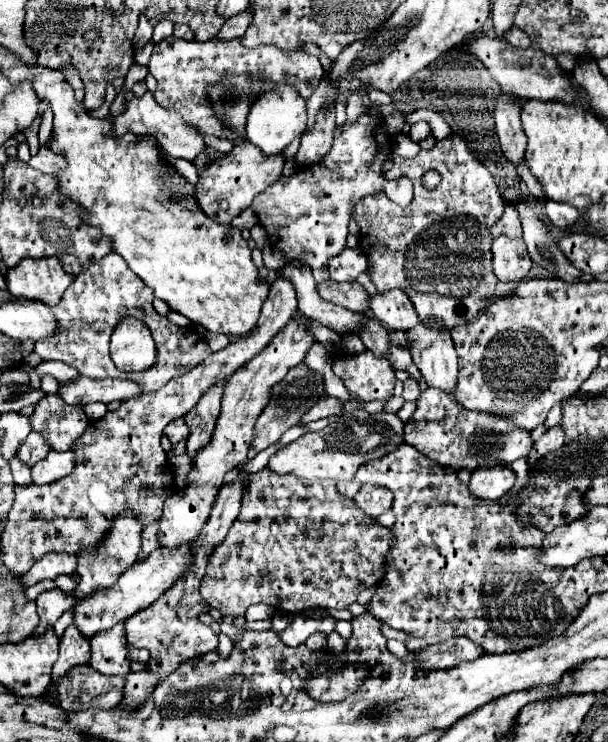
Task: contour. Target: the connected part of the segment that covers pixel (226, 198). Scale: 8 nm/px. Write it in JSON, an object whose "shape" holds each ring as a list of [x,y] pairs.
{"shape":[[[243,142],[235,146],[229,154],[219,156],[209,162],[209,166],[199,174],[199,182],[195,186],[195,200],[201,210],[219,224],[229,224],[235,216],[239,216],[245,208],[251,206],[253,198],[261,194],[269,184],[277,182],[283,168],[283,156],[267,158],[257,146]]]}

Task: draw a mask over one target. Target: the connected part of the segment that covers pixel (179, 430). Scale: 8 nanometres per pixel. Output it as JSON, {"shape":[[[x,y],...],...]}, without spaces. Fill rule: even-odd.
{"shape":[[[183,418],[173,420],[173,422],[165,428],[165,436],[167,436],[171,442],[181,442],[181,440],[187,440],[187,438],[189,438],[189,428],[187,428],[185,420],[183,420]]]}

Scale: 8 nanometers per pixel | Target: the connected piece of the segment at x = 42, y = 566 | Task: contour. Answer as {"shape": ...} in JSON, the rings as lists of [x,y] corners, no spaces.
{"shape":[[[49,552],[49,556],[43,556],[33,568],[25,574],[23,584],[31,586],[39,580],[53,580],[59,574],[73,574],[77,568],[75,556],[65,556],[63,552]]]}

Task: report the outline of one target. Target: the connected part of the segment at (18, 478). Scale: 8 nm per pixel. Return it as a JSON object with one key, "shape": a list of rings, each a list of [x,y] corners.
{"shape":[[[13,456],[13,460],[9,460],[13,478],[17,484],[31,484],[31,474],[29,468],[25,468],[25,464],[21,464],[21,460],[17,460],[17,456]]]}

